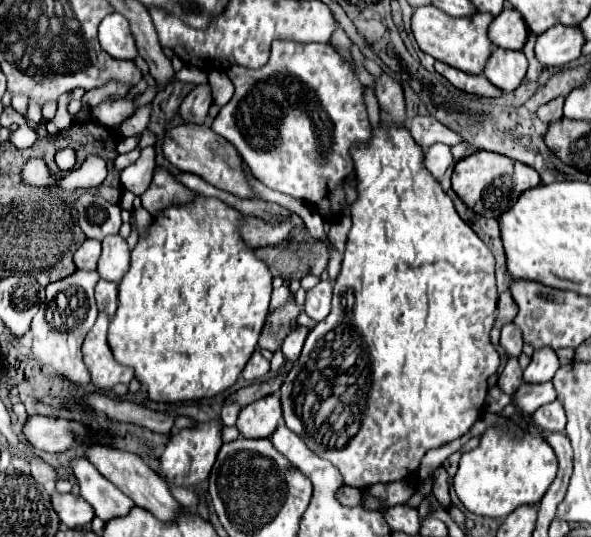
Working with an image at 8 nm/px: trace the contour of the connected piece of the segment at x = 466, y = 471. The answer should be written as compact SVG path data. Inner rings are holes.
M487 429L479 447L461 455L459 471L453 477L453 487L461 503L471 513L491 519L505 519L517 507L537 505L555 477L557 459L551 447L543 443L543 437L525 433L523 439L515 439L511 433L501 429Z

